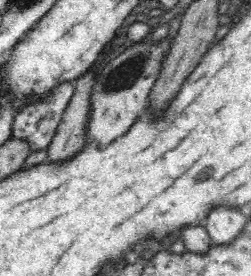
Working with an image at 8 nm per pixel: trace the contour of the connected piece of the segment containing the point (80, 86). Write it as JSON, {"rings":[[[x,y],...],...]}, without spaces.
{"rings":[[[87,71],[76,81],[76,91],[65,109],[59,128],[48,146],[47,163],[63,164],[67,158],[73,158],[85,148],[85,120],[89,116],[89,98],[95,72]]]}

